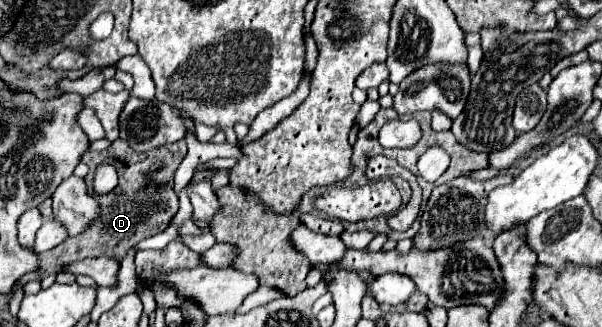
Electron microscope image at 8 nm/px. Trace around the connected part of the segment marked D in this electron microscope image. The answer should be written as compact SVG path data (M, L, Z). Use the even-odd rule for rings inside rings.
M118 138L110 144L108 150L86 152L82 156L82 162L90 168L90 172L84 178L86 186L88 188L92 186L92 172L98 164L104 164L104 162L112 164L118 170L118 176L120 176L118 186L104 196L96 196L96 200L100 204L100 216L94 222L90 222L90 226L84 232L80 232L74 238L66 238L54 250L46 250L46 252L36 254L38 256L38 270L24 274L16 282L16 286L22 288L26 282L44 280L48 274L62 272L68 264L82 260L82 258L110 256L110 258L122 262L122 258L128 254L128 250L134 248L140 240L162 232L178 212L178 196L172 188L174 188L174 172L176 172L178 164L182 162L184 156L186 156L184 140L178 140L174 144L150 150L146 154L136 154L124 140ZM158 162L162 164L162 168L152 172L150 168Z

